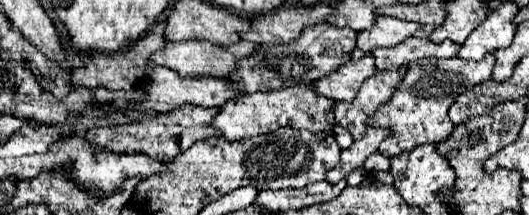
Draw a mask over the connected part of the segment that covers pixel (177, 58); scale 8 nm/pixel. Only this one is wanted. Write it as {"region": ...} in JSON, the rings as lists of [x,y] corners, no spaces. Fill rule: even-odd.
{"region":[[[181,41],[181,43],[165,43],[161,51],[151,55],[151,61],[155,65],[169,67],[177,71],[179,75],[191,75],[191,77],[229,77],[235,71],[235,61],[247,57],[257,45],[249,41],[239,41],[227,47],[217,47],[209,41]]]}

